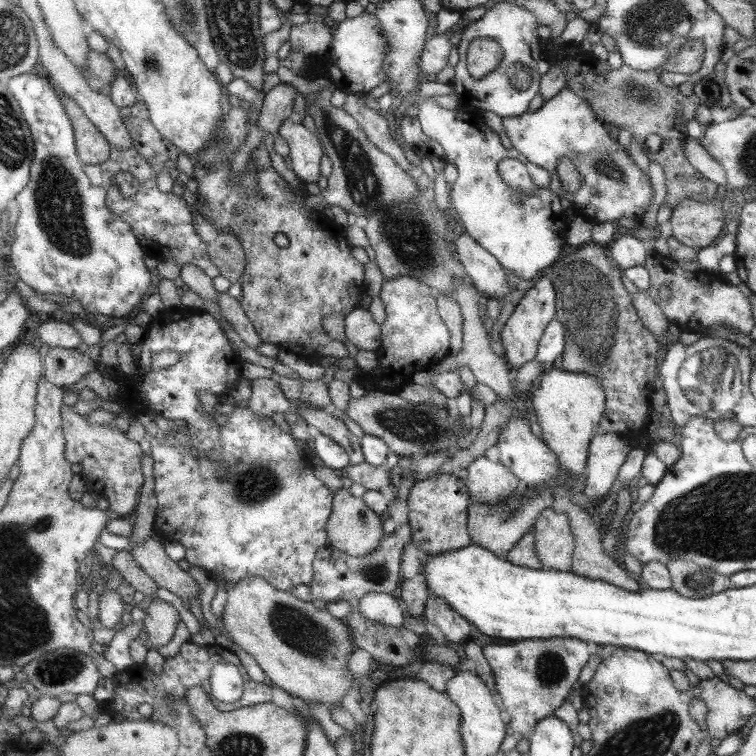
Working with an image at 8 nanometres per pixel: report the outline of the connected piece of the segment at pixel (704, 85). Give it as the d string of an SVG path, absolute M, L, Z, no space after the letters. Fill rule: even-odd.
M711 72L707 74L707 76L701 78L696 84L693 83L693 95L699 99L699 103L707 108L711 108L712 106L719 107L721 109L725 109L729 106L733 105L733 101L731 101L731 97L729 97L729 88L727 84L725 84L725 79L723 79L723 73L719 72Z

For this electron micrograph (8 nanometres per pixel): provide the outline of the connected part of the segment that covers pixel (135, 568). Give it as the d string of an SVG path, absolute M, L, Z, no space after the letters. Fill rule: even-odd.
M119 551L112 558L110 568L121 574L133 589L144 594L145 598L156 593L157 585L141 571L140 564L129 556L129 552Z

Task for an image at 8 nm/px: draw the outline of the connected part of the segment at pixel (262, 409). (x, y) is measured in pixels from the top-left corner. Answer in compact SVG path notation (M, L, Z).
M257 378L251 382L251 394L246 408L255 412L256 416L271 419L275 412L283 415L290 410L290 402L273 378Z

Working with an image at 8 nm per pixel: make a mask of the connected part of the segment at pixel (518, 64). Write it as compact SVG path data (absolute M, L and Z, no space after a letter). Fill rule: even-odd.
M500 2L494 4L479 19L474 20L471 26L463 29L457 45L459 61L454 67L455 74L450 84L453 94L459 98L459 103L470 109L492 112L501 119L523 115L530 100L539 90L540 75L537 72L537 62L541 58L541 46L537 35L538 26L537 15L514 2ZM478 37L493 38L503 51L503 60L493 72L475 80L466 70L466 52L471 41Z

